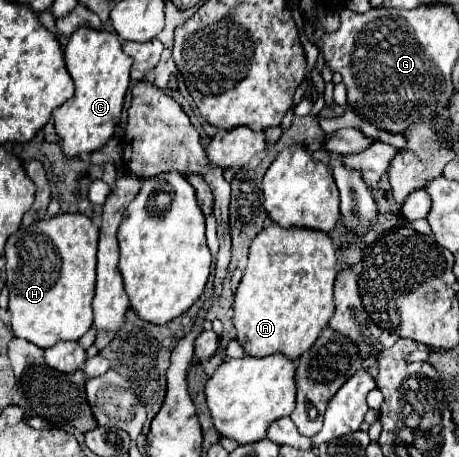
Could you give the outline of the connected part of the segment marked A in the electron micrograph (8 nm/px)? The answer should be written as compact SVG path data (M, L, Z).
M271 224L259 232L249 248L249 262L243 278L237 286L233 300L233 326L237 330L237 340L247 356L271 356L283 354L289 360L297 360L315 340L319 332L329 324L335 302L333 302L333 280L337 272L337 252L331 238L325 232L311 232L307 228L279 228Z

